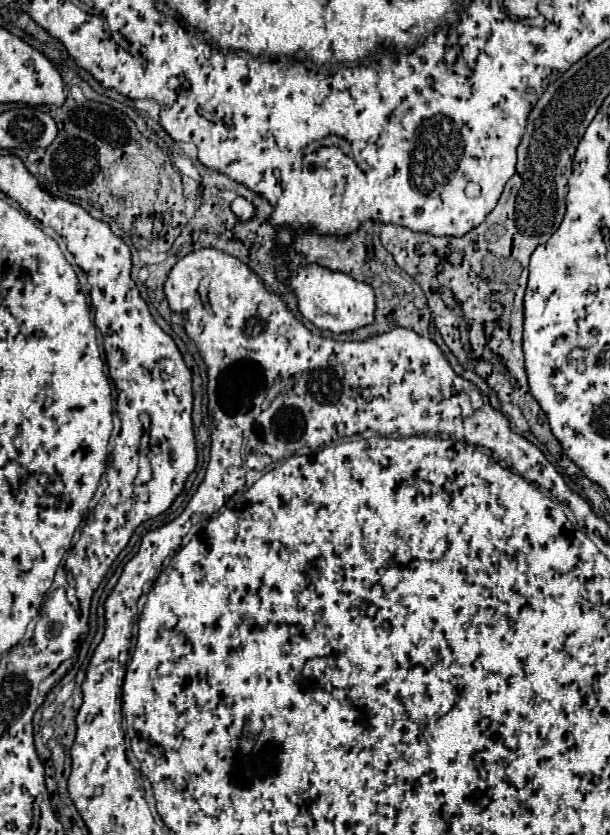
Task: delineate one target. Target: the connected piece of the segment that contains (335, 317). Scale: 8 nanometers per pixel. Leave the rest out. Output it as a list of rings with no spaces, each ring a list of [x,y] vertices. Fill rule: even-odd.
[[[290,249],[290,269],[296,273],[290,287],[298,297],[298,309],[304,319],[312,321],[320,329],[334,333],[350,333],[362,325],[374,321],[374,291],[366,283],[358,283],[344,273],[334,273],[318,265],[300,265],[302,257]]]

